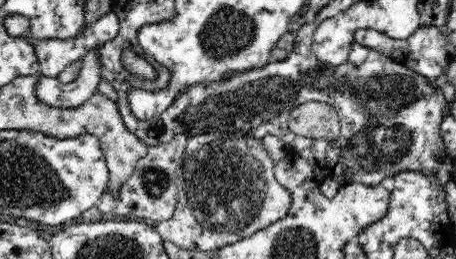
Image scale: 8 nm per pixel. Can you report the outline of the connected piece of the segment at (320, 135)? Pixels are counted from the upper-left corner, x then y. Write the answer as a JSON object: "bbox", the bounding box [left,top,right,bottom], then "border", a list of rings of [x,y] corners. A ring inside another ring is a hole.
{"bbox":[288,101,340,144],"border":[[[315,101],[293,108],[288,127],[298,136],[309,139],[325,139],[335,144],[340,134],[340,120],[329,104]]]}

